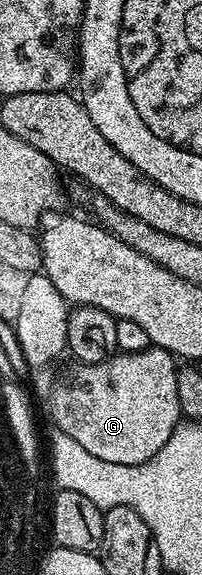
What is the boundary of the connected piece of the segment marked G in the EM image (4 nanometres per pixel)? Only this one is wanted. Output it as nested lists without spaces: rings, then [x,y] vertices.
[[[149,346],[139,352],[121,352],[95,364],[75,363],[67,376],[58,380],[50,392],[50,416],[57,431],[76,438],[88,454],[109,464],[136,466],[148,462],[172,438],[174,429],[183,419],[180,398],[176,398],[176,378],[179,365],[170,352]]]

